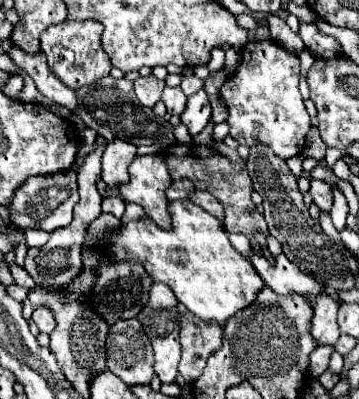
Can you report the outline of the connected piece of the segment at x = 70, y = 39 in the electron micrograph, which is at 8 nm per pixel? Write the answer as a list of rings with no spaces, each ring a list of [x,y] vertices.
[[[65,20],[61,24],[49,26],[41,34],[41,52],[45,52],[51,72],[59,76],[65,86],[79,90],[81,86],[93,84],[109,74],[111,62],[101,46],[101,32],[103,26],[95,20]]]

